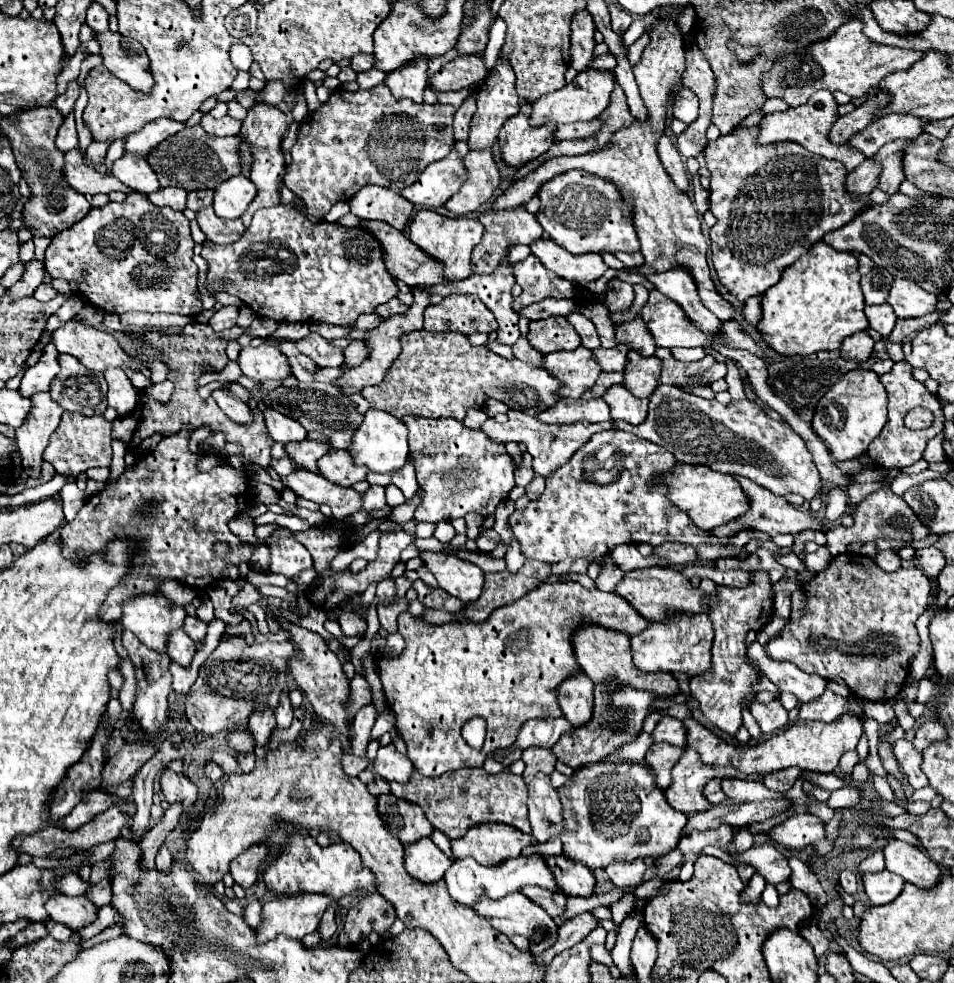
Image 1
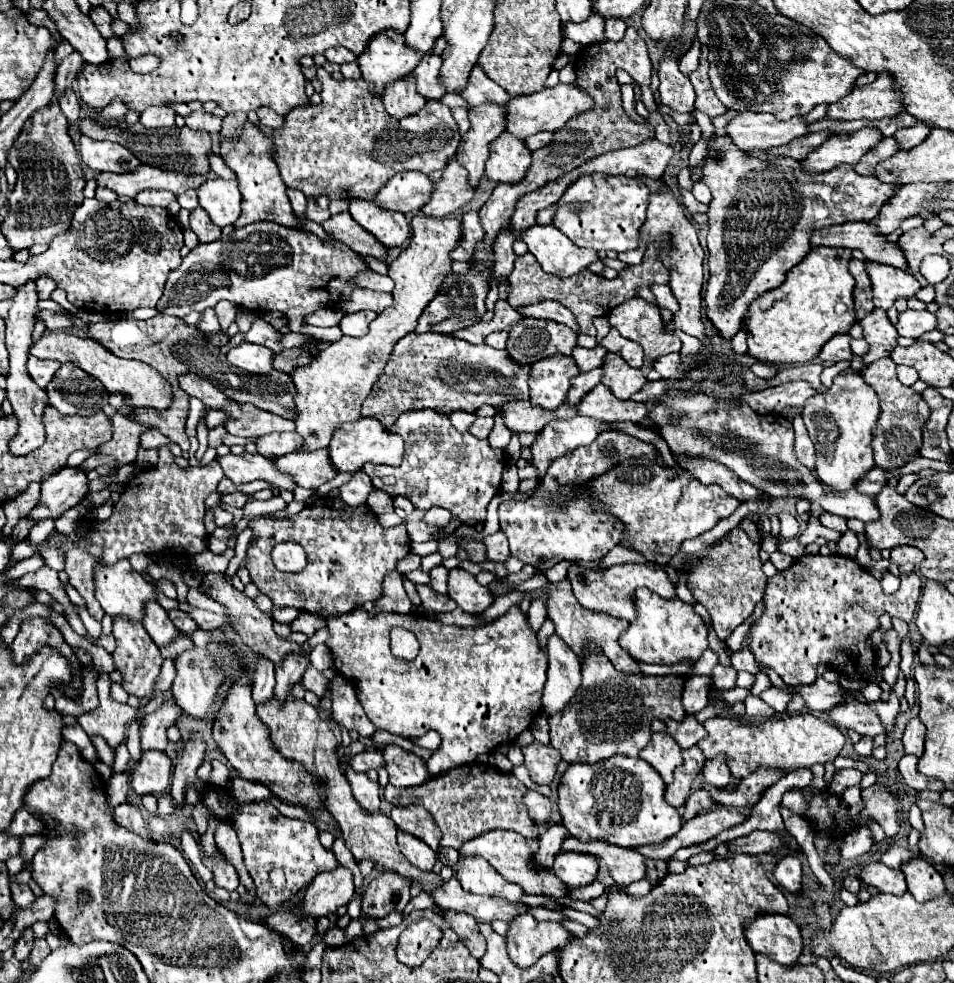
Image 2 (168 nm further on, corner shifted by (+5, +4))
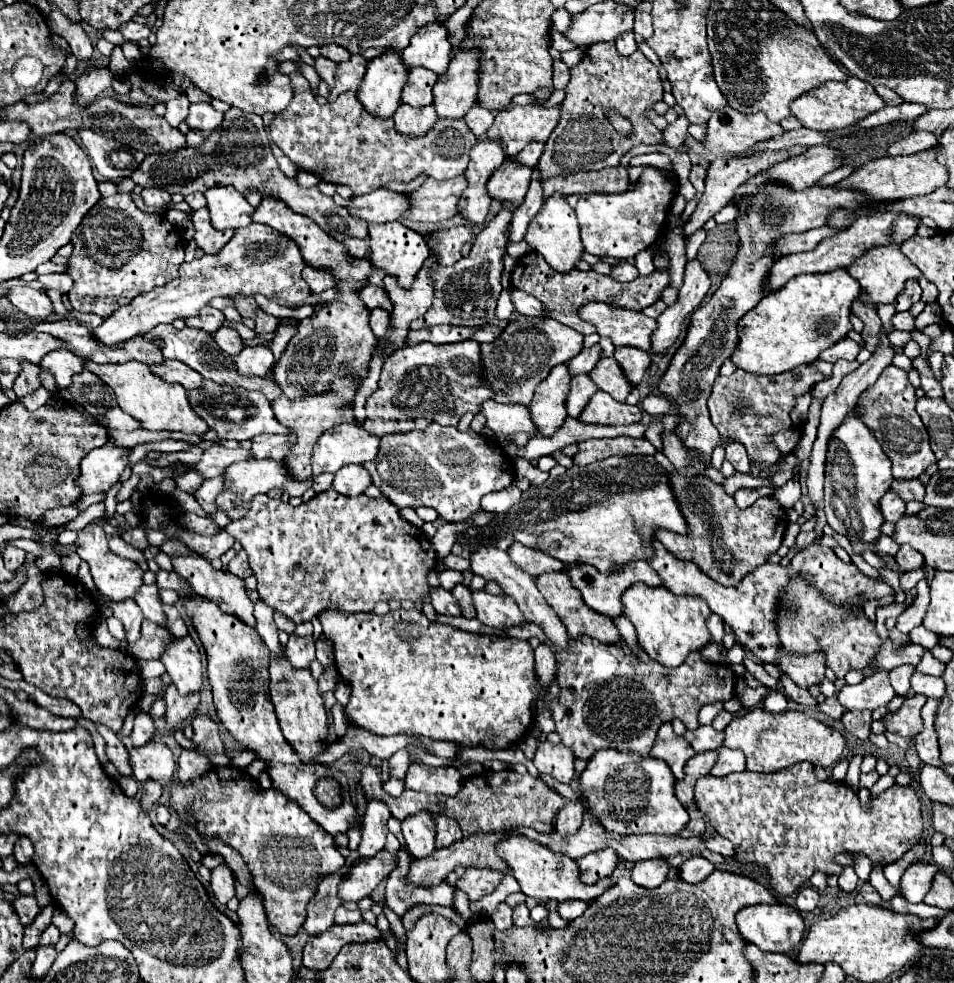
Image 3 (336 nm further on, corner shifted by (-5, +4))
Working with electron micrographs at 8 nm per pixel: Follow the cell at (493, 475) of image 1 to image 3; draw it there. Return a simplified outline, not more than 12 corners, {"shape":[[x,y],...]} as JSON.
{"shape":[[457,426],[387,434],[367,462],[395,506],[481,512],[515,466]]}

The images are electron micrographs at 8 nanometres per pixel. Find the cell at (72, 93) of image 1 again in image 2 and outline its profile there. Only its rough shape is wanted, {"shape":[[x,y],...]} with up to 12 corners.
{"shape":[[69,54],[55,74],[55,96],[75,86],[83,58]]}

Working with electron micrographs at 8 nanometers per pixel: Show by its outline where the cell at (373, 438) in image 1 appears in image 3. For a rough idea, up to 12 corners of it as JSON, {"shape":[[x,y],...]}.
{"shape":[[337,424],[313,448],[313,476],[377,458],[381,438]]}

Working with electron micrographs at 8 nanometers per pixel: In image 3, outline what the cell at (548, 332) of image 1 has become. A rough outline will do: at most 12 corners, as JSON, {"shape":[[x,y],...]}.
{"shape":[[519,316],[481,344],[503,404],[529,406],[549,370],[583,350],[553,318]]}

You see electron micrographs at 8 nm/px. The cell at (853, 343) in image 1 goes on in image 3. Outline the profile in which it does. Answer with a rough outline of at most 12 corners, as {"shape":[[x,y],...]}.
{"shape":[[843,338],[827,348],[821,358],[837,362],[855,360],[861,346]]}

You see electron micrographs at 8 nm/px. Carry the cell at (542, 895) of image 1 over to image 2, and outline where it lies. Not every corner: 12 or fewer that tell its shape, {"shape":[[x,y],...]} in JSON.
{"shape":[[459,856],[453,868],[463,890],[519,902],[509,884],[485,860]]}

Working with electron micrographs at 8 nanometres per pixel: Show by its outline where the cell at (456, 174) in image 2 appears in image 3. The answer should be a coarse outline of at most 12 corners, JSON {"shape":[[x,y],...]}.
{"shape":[[427,178],[405,218],[441,222],[459,214],[467,178]]}

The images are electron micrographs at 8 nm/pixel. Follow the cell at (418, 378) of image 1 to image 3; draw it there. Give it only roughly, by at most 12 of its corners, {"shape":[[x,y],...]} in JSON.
{"shape":[[421,342],[385,360],[363,428],[457,426],[497,390],[481,344]]}

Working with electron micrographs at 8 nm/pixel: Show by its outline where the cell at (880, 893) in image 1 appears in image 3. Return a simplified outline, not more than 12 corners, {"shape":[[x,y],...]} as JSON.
{"shape":[[923,862],[903,872],[901,894],[913,904],[923,902],[937,868]]}

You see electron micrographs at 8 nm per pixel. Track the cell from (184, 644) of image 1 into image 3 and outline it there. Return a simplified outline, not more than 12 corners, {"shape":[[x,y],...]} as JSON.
{"shape":[[143,586],[135,602],[149,622],[167,624],[157,586]]}

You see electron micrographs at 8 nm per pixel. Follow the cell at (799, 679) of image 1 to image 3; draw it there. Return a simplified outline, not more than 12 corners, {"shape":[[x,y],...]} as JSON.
{"shape":[[887,670],[857,686],[825,680],[825,698],[837,696],[847,710],[875,710],[895,698]]}

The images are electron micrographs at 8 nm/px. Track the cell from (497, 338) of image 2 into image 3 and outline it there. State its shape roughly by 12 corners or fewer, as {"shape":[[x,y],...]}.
{"shape":[[487,324],[475,334],[477,342],[495,342],[501,336],[499,326]]}

